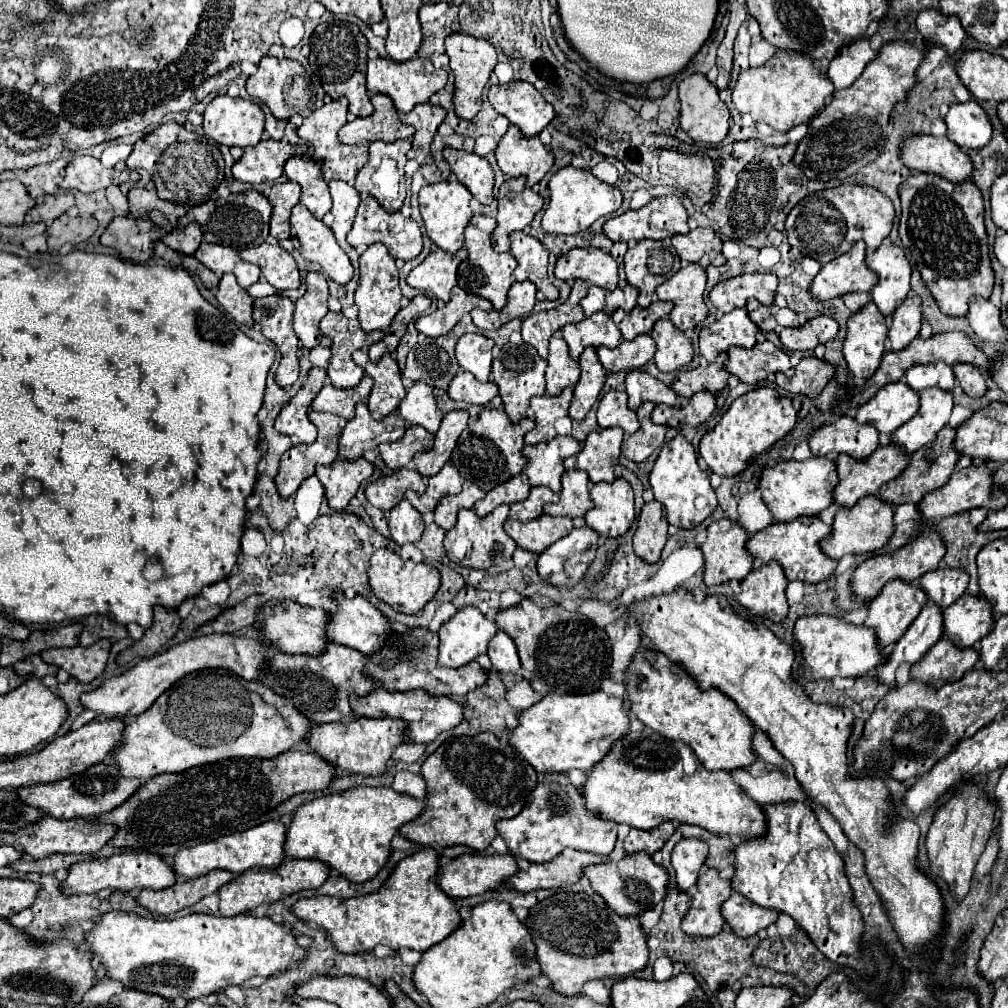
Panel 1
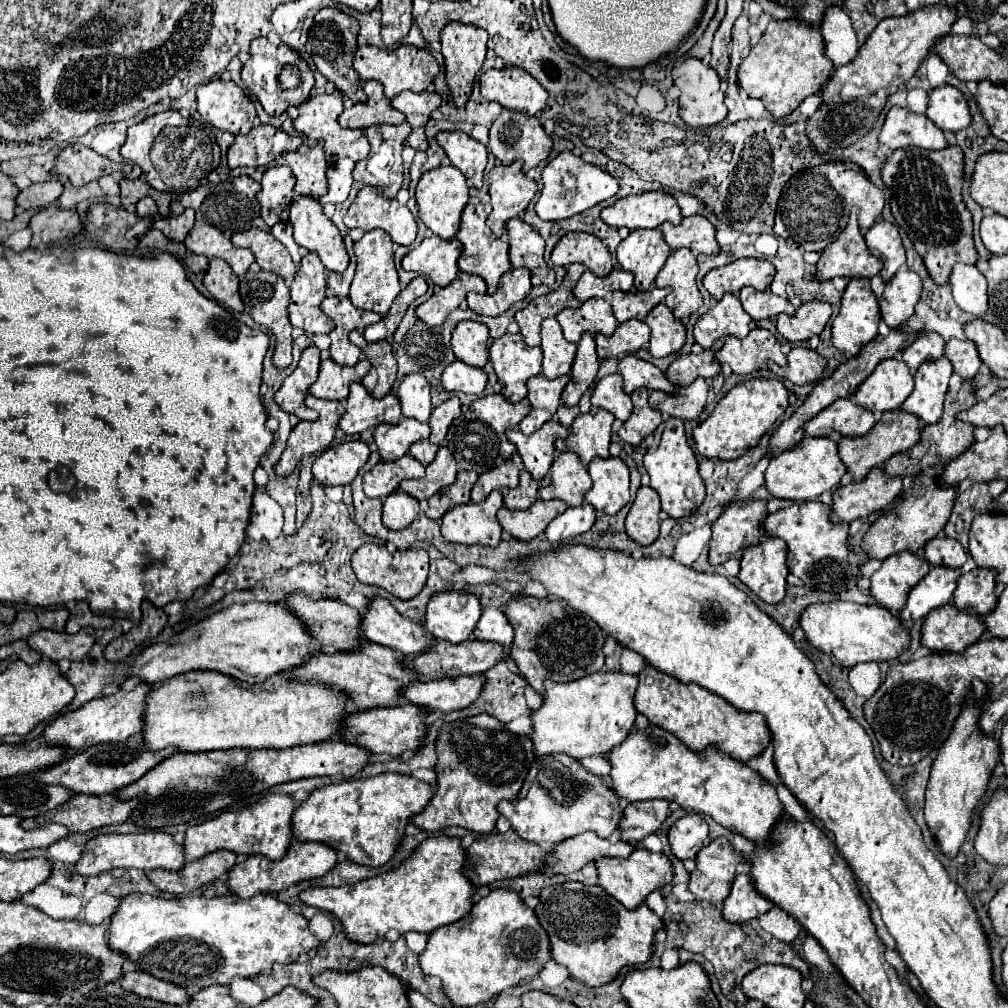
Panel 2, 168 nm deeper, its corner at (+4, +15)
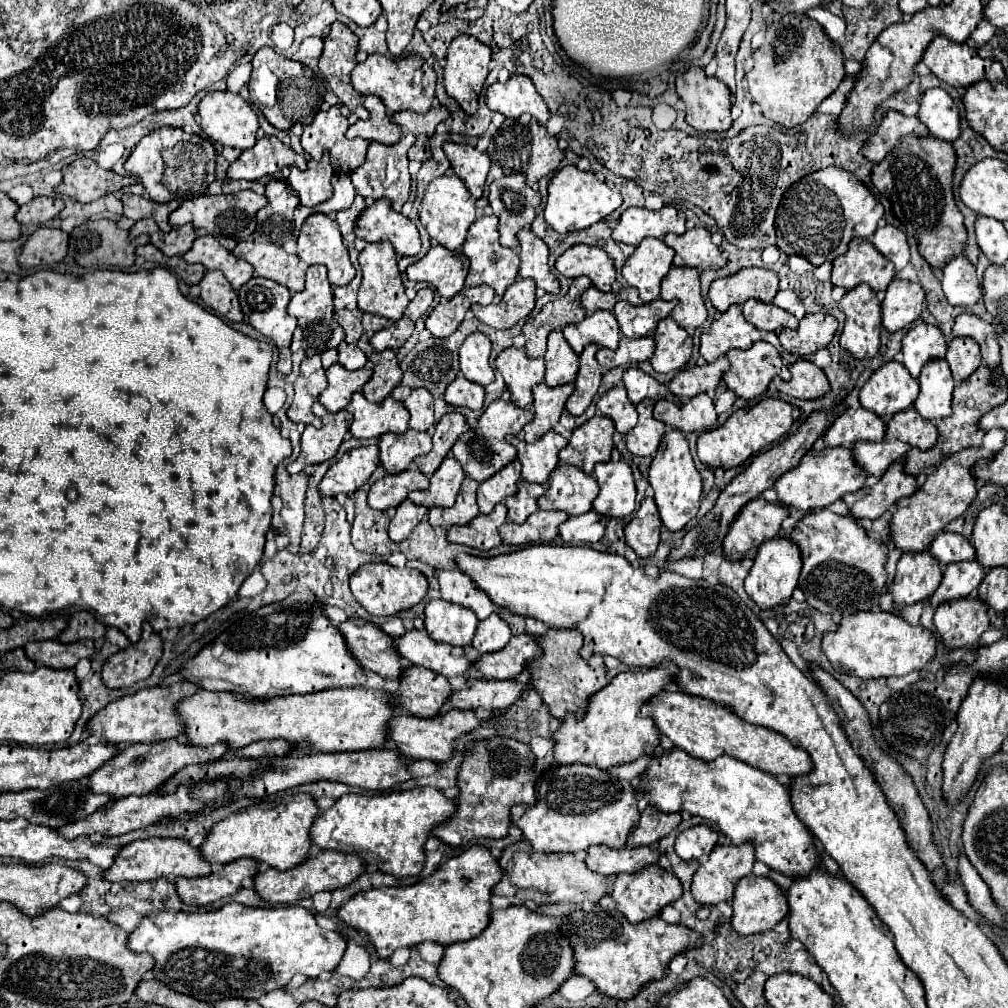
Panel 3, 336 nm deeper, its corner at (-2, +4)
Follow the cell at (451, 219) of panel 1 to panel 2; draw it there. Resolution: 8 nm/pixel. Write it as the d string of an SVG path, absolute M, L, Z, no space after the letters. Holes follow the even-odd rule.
M438 166L434 170L428 170L418 186L416 186L416 202L420 220L440 238L454 238L460 226L460 214L464 206L468 204L468 184L466 178L454 168L454 166Z

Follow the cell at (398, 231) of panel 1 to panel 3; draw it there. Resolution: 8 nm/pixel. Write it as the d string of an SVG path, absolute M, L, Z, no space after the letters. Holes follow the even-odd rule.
M378 199L370 205L356 223L356 237L368 243L390 241L400 255L418 255L420 253L420 235L416 225L396 213L390 207L388 199Z

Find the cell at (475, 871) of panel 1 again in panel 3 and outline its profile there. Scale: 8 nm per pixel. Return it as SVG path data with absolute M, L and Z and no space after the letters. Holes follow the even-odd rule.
M520 841L502 851L498 861L504 869L504 877L494 887L494 895L506 895L512 905L534 903L536 907L582 901L598 903L604 895L608 895L608 877L590 871L580 857L572 853L530 853L528 847L528 841Z

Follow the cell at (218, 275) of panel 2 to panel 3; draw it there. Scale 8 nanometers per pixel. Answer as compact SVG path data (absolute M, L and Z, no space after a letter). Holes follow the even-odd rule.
M206 271L200 285L200 297L216 315L226 317L228 321L242 321L242 309L238 303L236 291L226 283L222 271Z

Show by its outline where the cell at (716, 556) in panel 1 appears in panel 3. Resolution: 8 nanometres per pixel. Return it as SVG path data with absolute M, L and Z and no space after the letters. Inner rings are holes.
M762 497L748 503L738 519L732 523L724 537L724 557L740 561L754 545L762 545L768 539L778 537L782 521L788 517L788 507L780 503L768 503Z

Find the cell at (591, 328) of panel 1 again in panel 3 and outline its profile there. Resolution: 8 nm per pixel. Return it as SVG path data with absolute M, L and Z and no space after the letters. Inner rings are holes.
M596 311L584 317L580 323L570 323L564 327L564 339L580 355L582 349L590 343L598 347L616 349L620 341L620 327L616 317L610 311Z

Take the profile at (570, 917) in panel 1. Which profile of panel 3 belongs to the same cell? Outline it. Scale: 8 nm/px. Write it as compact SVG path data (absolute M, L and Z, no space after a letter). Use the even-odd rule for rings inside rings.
M600 905L588 913L574 911L560 929L572 943L576 973L592 979L600 993L624 1001L636 997L646 983L662 979L676 955L702 947L702 937L684 925L668 925L660 917L632 925L622 913L608 913Z

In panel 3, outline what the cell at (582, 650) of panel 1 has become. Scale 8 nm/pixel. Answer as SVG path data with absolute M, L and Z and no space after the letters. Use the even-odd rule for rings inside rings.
M548 629L544 637L538 637L538 643L542 647L542 657L530 665L530 673L532 673L530 685L542 695L544 703L548 705L550 713L556 719L562 721L568 713L574 713L576 719L580 719L588 707L590 697L608 685L602 655L592 655L590 659L584 659L580 655L584 639L578 631L570 631L570 629L568 631Z

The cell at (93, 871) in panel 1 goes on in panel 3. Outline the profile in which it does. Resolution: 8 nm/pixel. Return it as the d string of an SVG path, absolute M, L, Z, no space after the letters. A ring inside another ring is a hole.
M152 837L144 841L134 841L124 845L116 855L116 861L106 869L106 879L110 881L154 881L160 877L178 879L178 877L206 877L212 873L212 865L200 857L200 849L192 847L186 839L162 839Z

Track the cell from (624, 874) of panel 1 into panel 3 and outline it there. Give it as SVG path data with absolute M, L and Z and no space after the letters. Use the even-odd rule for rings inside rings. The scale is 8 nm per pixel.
M648 865L638 873L622 873L622 875L618 875L616 881L614 881L614 891L612 891L612 897L618 903L620 913L632 925L642 923L642 921L652 919L652 917L658 917L658 913L666 905L674 903L680 895L682 895L682 885L680 885L678 877L674 873L668 873L660 865Z

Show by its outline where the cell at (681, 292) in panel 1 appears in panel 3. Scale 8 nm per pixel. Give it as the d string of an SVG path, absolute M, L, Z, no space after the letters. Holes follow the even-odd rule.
M672 267L672 271L662 281L660 297L666 301L678 299L672 317L684 329L696 329L708 317L704 299L700 295L700 279L696 269Z

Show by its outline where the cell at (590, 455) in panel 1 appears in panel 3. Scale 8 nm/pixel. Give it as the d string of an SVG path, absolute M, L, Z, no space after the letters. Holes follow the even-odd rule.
M594 415L572 431L568 445L560 451L560 461L580 467L584 473L592 473L596 463L610 461L614 423L610 417Z

